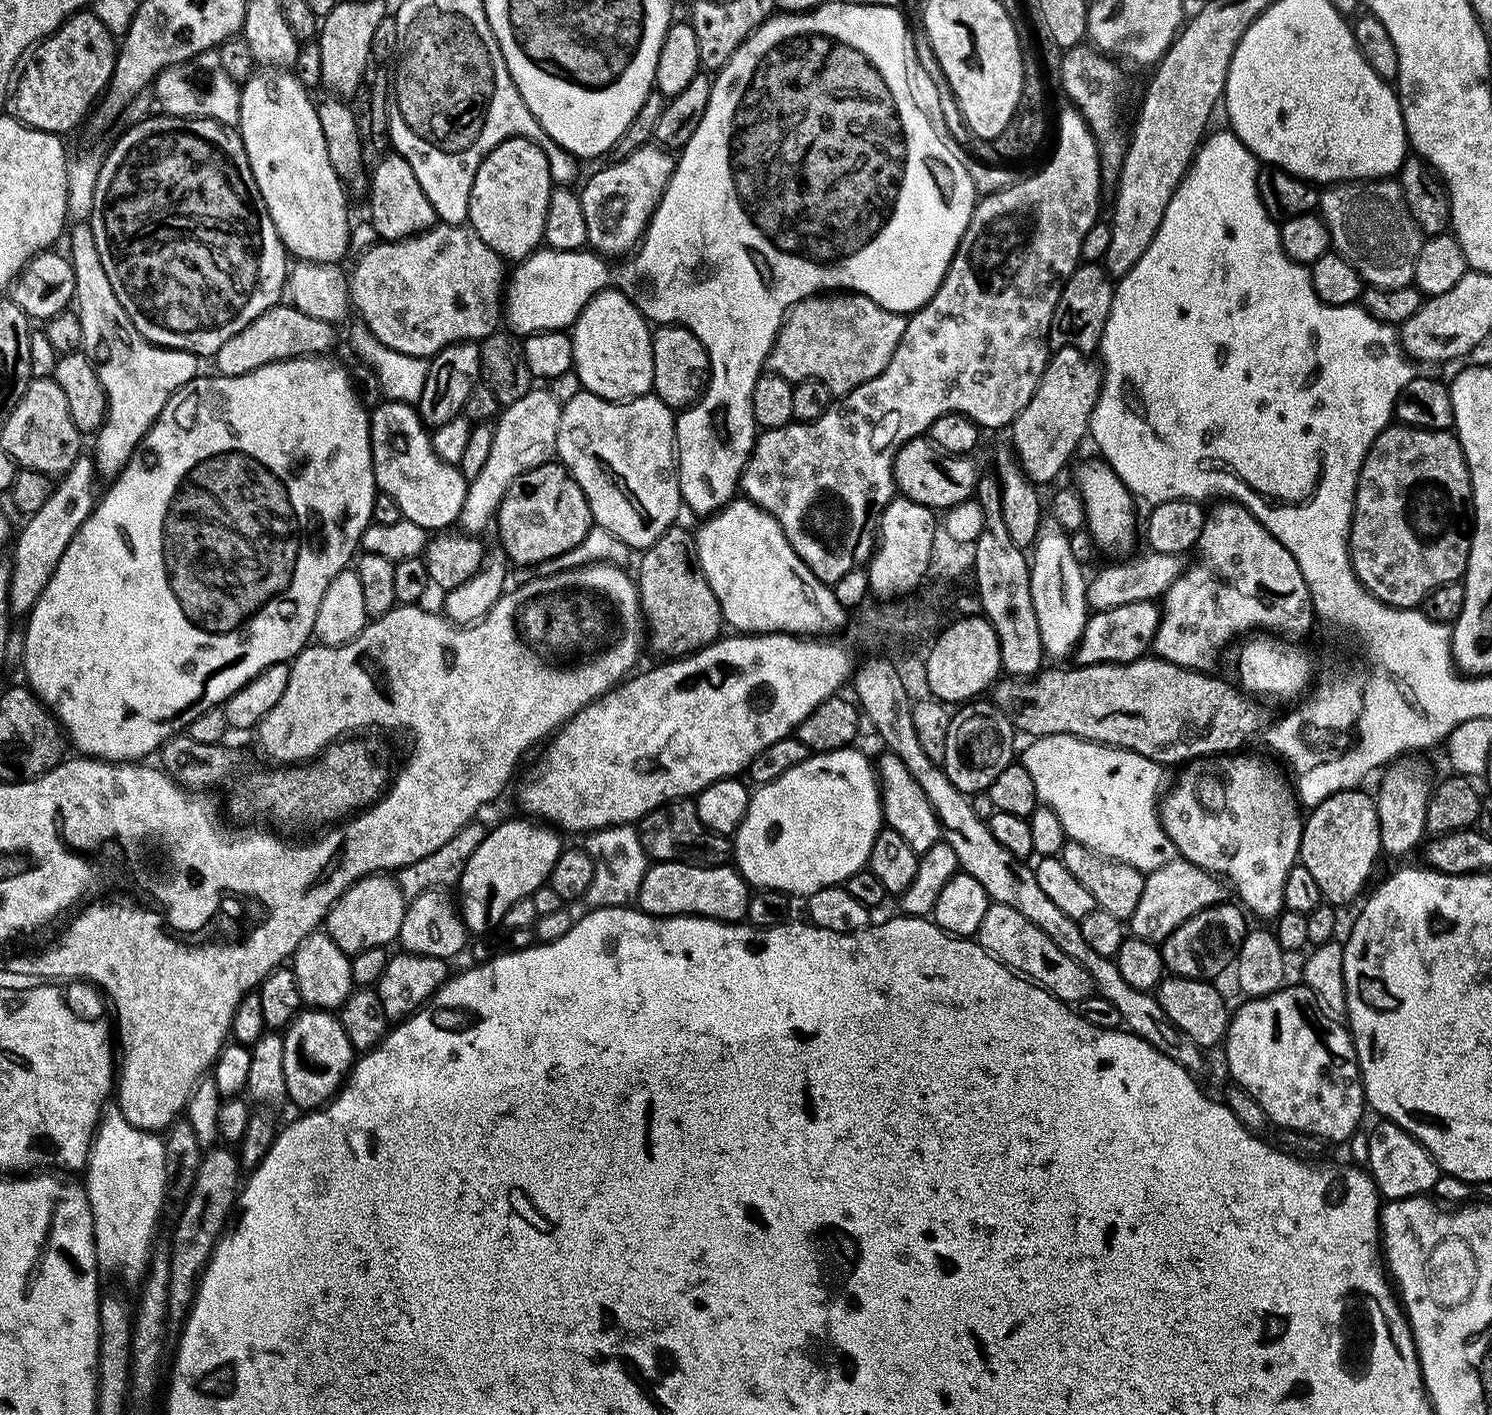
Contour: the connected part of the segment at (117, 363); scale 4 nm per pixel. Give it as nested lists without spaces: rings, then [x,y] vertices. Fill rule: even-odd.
[[[91,223],[77,224],[80,225],[73,230],[70,244],[70,259],[76,279],[74,310],[82,322],[82,351],[91,360],[108,400],[106,419],[94,436],[94,459],[101,477],[115,478],[128,465],[128,459],[140,447],[141,440],[162,414],[168,399],[180,385],[196,379],[198,358],[193,352],[165,350],[140,335],[126,310],[122,310],[122,302],[118,302],[118,294],[114,294],[110,278],[106,278],[106,270],[102,270]]]

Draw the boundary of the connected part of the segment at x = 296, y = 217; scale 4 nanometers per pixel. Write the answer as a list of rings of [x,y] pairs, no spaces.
[[[256,70],[247,80],[243,81],[240,90],[240,123],[238,131],[246,158],[250,162],[250,170],[254,174],[254,182],[258,182],[258,190],[266,202],[266,210],[274,222],[274,230],[278,230],[278,238],[284,244],[285,253],[291,254],[296,260],[309,260],[310,262],[322,262],[323,264],[334,264],[343,261],[343,256],[348,252],[348,200],[344,197],[346,191],[340,176],[330,166],[330,157],[326,155],[326,138],[322,134],[322,126],[318,126],[318,114],[316,105],[309,89],[304,87],[302,82],[298,82],[295,71],[292,70]]]

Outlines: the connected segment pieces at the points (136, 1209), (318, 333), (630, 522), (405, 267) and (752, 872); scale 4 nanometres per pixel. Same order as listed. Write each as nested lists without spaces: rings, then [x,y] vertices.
[[[111,1107],[100,1113],[82,1183],[94,1218],[99,1267],[117,1272],[126,1283],[136,1286],[148,1271],[157,1239],[156,1223],[166,1205],[166,1150],[157,1133],[130,1126],[119,1107]]]
[[[281,302],[258,314],[250,326],[242,326],[234,338],[218,346],[214,357],[215,371],[222,376],[241,376],[274,362],[299,360],[301,356],[323,356],[333,351],[336,331],[330,322],[310,318],[310,314],[302,314],[302,310],[292,307],[291,303]]]
[[[581,390],[574,398],[562,404],[556,456],[559,463],[582,486],[592,511],[595,527],[610,530],[614,538],[632,550],[649,548],[667,528],[677,523],[676,515],[682,512],[680,478],[676,462],[676,416],[654,394],[637,400],[617,402],[604,400],[593,392]]]
[[[437,223],[434,228],[427,228],[425,232],[419,232],[417,236],[412,236],[408,240],[389,240],[387,242],[376,242],[373,248],[368,248],[356,260],[356,265],[350,268],[348,277],[348,299],[351,307],[358,315],[359,323],[365,324],[374,334],[374,338],[378,338],[378,342],[382,342],[388,348],[398,350],[407,356],[422,356],[431,358],[437,352],[441,352],[446,346],[451,344],[462,344],[465,342],[479,342],[497,331],[502,324],[502,293],[506,288],[506,267],[505,261],[494,250],[490,250],[490,246],[486,246],[486,242],[482,242],[482,238],[478,238],[478,234],[470,226],[464,224],[446,224]]]
[[[856,746],[839,748],[833,752],[817,752],[809,755],[806,762],[794,766],[794,770],[786,770],[786,774],[782,774],[782,778],[778,778],[769,784],[759,785],[759,787],[751,793],[748,809],[746,810],[746,818],[742,818],[742,822],[738,826],[738,830],[735,832],[734,839],[732,840],[734,867],[736,871],[740,873],[742,879],[753,889],[763,890],[772,888],[775,892],[791,894],[793,897],[796,895],[801,896],[801,898],[807,898],[820,888],[843,885],[845,880],[849,880],[853,874],[861,871],[861,869],[867,865],[868,855],[874,846],[874,838],[879,834],[881,827],[880,786],[873,761],[871,759],[868,761],[867,758],[856,749]]]

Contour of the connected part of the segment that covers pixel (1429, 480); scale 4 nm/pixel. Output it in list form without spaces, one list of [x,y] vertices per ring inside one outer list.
[[[1383,428],[1360,467],[1352,529],[1348,532],[1352,569],[1364,589],[1392,608],[1423,605],[1436,588],[1457,583],[1468,571],[1473,531],[1472,474],[1455,435],[1448,430],[1431,432],[1429,428]]]

